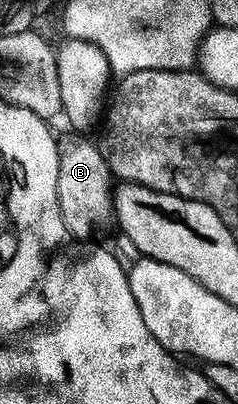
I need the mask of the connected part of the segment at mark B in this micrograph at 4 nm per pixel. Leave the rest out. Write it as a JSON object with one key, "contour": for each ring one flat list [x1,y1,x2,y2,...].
{"contour":[[67,132,59,135,56,147,58,148,58,208,62,212,62,224,66,224,69,234,76,240,92,240,95,234,100,234,114,222,112,213,112,192,114,179,108,171,106,160,102,160,102,152,95,141,92,142,80,132]]}

